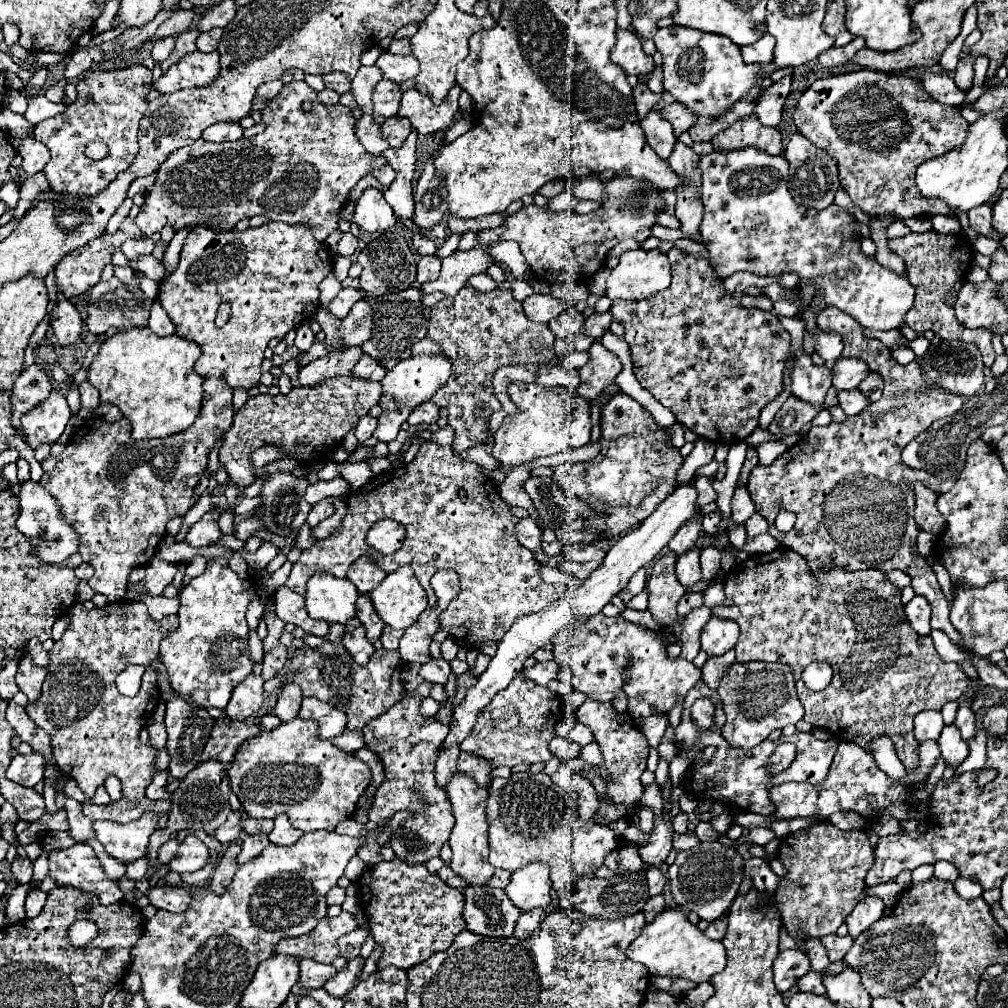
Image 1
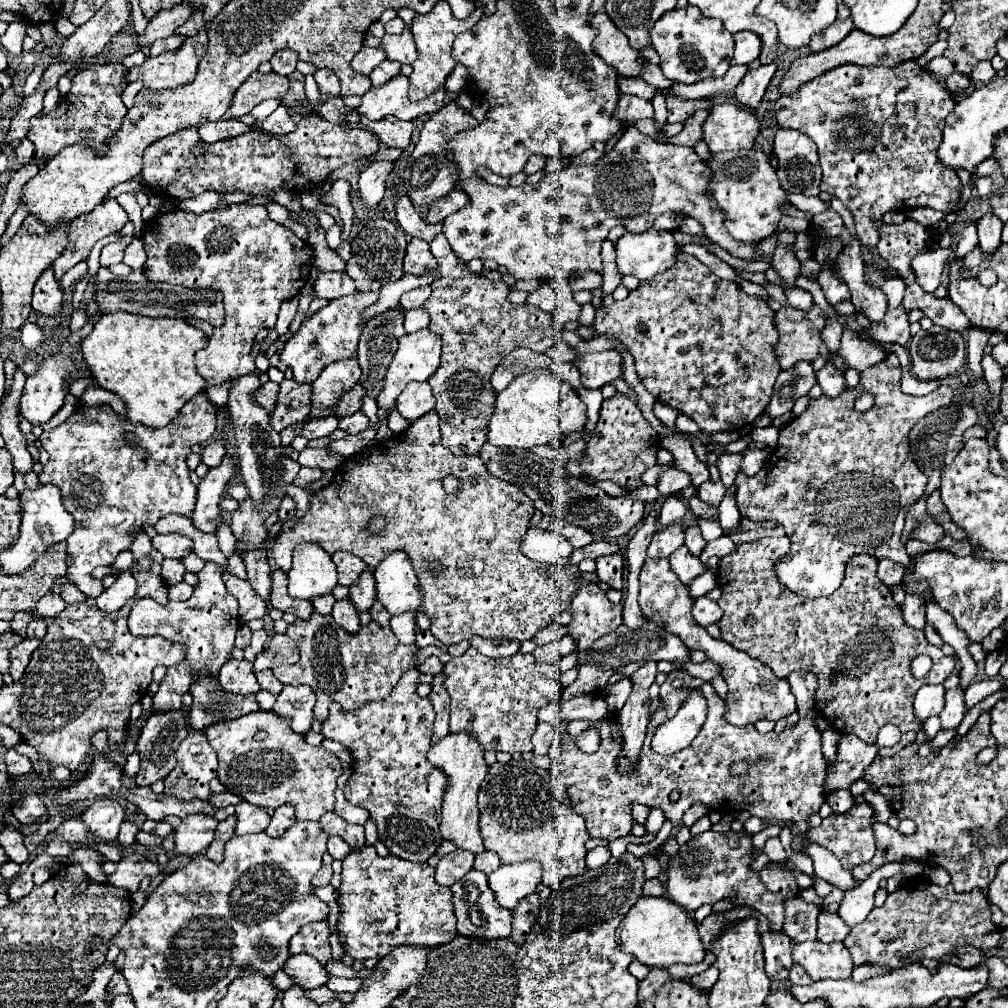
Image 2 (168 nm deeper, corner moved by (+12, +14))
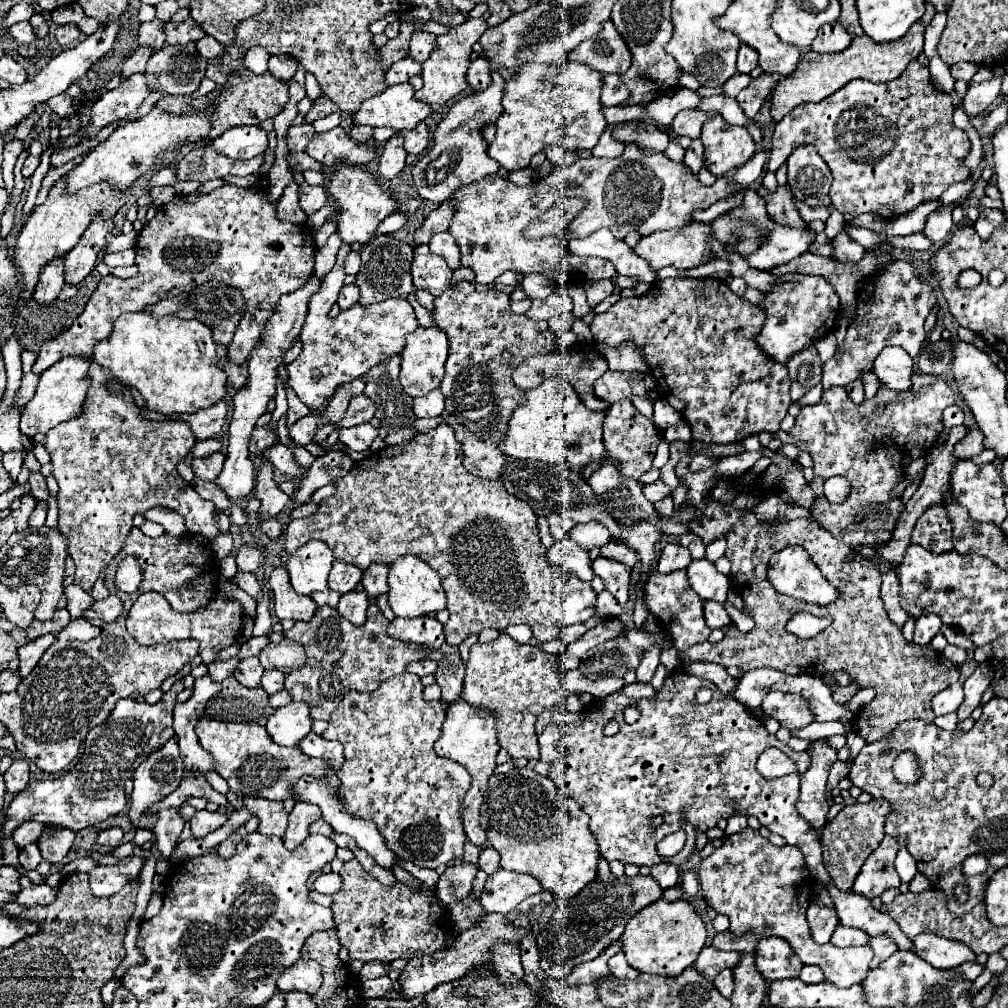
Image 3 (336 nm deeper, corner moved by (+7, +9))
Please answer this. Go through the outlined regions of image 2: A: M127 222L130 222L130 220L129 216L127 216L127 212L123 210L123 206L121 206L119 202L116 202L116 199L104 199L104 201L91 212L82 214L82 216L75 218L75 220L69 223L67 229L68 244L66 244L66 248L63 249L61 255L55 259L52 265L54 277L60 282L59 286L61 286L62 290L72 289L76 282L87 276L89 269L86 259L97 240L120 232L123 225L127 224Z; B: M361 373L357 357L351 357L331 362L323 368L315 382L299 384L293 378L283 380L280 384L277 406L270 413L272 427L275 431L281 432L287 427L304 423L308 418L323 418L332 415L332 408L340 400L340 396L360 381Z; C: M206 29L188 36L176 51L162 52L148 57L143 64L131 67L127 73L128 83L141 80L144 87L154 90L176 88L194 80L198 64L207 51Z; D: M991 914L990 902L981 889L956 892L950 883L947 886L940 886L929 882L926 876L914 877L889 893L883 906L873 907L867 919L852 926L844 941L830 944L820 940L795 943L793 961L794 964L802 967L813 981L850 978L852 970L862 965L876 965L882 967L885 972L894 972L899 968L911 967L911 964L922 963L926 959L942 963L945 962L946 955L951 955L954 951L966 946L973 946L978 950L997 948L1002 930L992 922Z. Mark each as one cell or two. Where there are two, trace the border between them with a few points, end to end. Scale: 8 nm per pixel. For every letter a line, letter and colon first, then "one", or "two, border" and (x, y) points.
A: two, border (85, 260), (78, 261), (59, 281)
B: two, border (312, 383), (310, 400), (308, 417)
C: one
D: two, border (844, 941), (843, 943), (850, 957), (851, 964), (854, 967)

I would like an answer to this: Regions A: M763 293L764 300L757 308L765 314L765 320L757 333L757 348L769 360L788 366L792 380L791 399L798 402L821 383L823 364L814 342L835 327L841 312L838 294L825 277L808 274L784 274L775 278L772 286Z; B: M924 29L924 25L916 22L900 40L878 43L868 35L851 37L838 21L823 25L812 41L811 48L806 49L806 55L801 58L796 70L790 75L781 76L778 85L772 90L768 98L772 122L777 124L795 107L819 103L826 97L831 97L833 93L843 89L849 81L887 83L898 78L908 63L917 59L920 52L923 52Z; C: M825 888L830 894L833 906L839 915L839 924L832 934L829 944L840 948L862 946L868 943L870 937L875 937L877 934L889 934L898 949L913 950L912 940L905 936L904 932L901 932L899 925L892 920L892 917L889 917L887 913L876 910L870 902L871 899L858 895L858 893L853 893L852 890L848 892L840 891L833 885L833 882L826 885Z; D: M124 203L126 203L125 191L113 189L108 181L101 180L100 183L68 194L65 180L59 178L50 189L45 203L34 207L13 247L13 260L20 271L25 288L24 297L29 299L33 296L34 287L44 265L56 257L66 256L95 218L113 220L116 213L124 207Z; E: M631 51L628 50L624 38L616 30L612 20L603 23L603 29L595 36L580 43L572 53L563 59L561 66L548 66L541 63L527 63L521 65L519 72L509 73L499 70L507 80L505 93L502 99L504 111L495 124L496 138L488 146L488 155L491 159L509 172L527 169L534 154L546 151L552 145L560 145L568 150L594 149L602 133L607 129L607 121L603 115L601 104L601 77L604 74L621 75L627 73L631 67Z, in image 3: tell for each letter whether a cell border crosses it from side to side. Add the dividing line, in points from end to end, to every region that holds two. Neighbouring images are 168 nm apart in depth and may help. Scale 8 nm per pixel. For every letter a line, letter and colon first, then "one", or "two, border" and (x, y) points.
A: two, border (813, 344), (806, 344), (795, 352), (786, 363)
B: two, border (853, 38), (845, 48), (837, 52), (820, 53), (810, 49)
C: two, border (838, 924), (859, 928), (870, 936)
D: one
E: two, border (566, 58), (587, 64), (601, 75)

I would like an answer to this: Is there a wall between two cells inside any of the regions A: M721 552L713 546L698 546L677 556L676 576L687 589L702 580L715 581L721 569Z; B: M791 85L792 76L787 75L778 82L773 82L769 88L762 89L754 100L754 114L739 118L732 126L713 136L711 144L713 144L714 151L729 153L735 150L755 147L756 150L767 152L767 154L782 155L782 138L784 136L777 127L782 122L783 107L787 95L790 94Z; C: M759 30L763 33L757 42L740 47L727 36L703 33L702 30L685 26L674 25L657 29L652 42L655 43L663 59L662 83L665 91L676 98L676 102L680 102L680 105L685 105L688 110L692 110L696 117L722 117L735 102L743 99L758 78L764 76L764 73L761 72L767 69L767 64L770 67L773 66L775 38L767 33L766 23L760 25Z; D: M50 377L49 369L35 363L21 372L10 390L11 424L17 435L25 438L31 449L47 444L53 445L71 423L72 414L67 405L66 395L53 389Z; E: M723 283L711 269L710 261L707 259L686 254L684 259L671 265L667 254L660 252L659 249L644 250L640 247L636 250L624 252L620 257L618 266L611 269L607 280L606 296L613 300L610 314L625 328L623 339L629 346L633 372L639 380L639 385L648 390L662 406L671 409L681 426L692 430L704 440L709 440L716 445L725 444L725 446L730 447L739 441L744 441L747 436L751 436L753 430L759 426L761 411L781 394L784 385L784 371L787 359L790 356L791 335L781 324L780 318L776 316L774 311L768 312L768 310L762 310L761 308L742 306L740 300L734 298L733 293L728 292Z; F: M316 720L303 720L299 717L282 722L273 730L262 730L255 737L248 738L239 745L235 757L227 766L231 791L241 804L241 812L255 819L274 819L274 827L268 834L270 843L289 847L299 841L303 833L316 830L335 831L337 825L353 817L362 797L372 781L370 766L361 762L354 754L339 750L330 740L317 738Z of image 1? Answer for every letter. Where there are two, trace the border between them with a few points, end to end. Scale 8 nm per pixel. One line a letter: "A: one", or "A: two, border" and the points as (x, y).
A: two, border (700, 546), (699, 566), (702, 578)
B: two, border (754, 112), (755, 116), (762, 123), (776, 127)
C: two, border (740, 47), (739, 50), (744, 61), (757, 64), (763, 69)
D: two, border (52, 388), (41, 401), (19, 419), (19, 428), (25, 437)
E: two, border (672, 265), (670, 284), (661, 291), (643, 299), (624, 300), (618, 298), (613, 301)
F: two, border (273, 818), (279, 813), (284, 813), (293, 826), (304, 832)

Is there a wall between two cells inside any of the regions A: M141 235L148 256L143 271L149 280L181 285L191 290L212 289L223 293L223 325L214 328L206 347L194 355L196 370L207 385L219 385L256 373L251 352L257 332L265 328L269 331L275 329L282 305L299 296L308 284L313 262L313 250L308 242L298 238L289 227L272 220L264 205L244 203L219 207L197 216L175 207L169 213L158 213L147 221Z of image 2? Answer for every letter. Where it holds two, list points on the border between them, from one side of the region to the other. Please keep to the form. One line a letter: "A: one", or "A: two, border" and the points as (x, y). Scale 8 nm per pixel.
A: one

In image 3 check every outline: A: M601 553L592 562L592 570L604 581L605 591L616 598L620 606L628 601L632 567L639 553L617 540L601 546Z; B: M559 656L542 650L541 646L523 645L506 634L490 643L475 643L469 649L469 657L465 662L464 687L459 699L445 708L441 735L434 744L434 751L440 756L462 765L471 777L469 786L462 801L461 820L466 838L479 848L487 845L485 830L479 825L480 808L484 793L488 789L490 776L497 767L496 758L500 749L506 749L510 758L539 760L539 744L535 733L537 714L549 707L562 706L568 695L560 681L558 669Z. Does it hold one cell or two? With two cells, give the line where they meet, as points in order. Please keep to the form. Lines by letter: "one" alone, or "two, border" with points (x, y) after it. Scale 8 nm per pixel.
A: two, border (599, 556), (612, 558), (627, 564), (631, 568)
B: two, border (460, 696), (474, 706), (487, 708), (495, 716), (500, 748)

